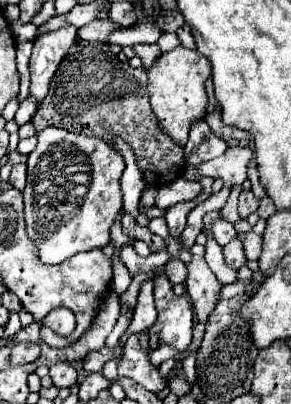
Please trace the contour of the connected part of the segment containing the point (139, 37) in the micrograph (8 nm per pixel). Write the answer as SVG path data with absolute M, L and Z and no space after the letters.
M144 21L144 23L136 23L128 29L120 29L116 33L110 35L110 39L106 41L108 45L136 45L136 43L156 43L160 37L160 29L154 21Z

